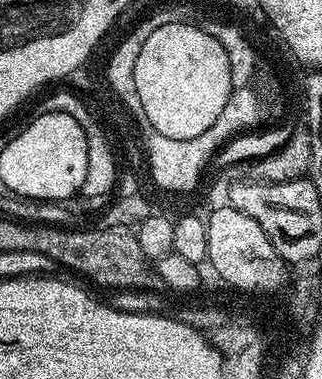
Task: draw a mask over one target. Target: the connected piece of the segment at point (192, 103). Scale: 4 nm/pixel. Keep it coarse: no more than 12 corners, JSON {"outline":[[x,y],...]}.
{"outline":[[163,25],[136,93],[164,137],[200,137],[232,89],[205,26]]}

